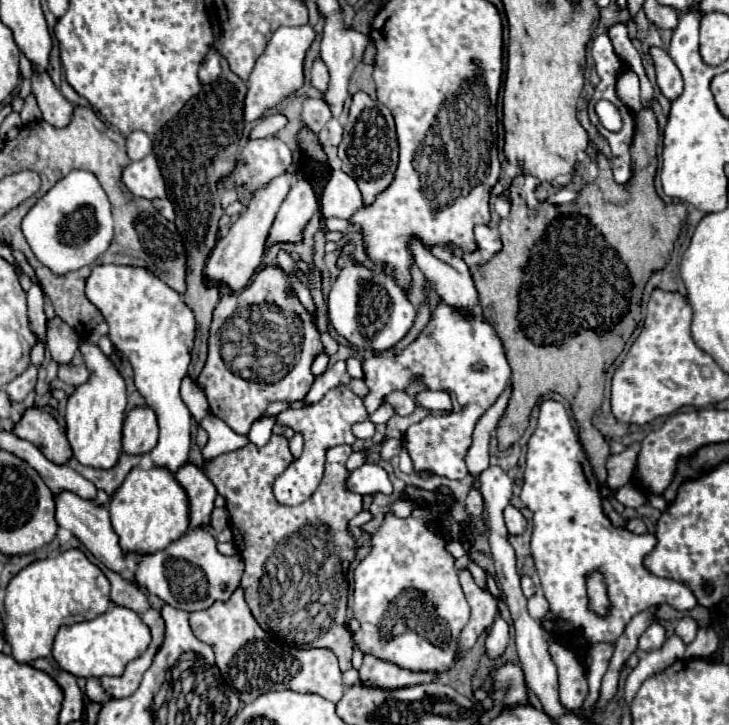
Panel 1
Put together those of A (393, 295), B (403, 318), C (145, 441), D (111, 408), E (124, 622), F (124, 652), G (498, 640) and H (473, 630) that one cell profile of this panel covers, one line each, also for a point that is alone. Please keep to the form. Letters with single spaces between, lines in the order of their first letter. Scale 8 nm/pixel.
A B
C
D
E F
G
H

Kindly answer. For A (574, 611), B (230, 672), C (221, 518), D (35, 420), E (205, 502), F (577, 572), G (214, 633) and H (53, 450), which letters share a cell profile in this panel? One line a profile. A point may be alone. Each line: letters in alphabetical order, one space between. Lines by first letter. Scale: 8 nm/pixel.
A F
B G
C
D H
E

